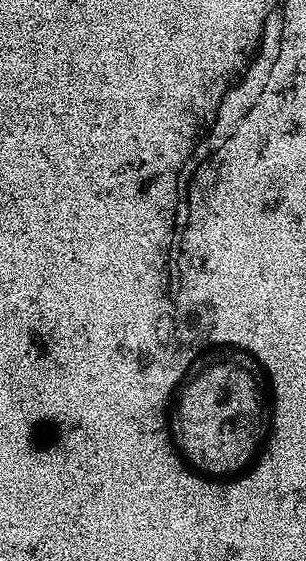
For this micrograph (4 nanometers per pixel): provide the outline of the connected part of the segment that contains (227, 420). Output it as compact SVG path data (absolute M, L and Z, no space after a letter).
M206 341L203 344L203 481L206 485L235 485L238 481L247 481L247 477L251 477L251 473L259 469L259 463L265 456L265 447L271 441L275 409L279 409L279 405L275 402L275 381L271 381L271 369L259 363L259 356L251 353L247 345L235 345L235 341Z

